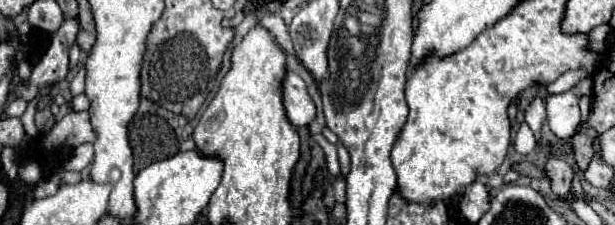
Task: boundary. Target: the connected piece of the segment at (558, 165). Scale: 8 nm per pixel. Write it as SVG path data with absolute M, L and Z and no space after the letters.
M551 157L545 163L545 173L551 181L551 189L557 197L571 197L571 179L573 179L573 167L563 157Z

